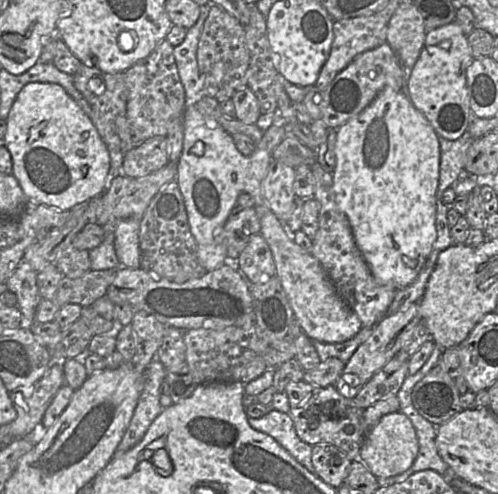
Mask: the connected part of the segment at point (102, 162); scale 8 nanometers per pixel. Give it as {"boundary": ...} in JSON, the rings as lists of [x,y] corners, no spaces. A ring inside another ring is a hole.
{"boundary":[[[32,82],[21,89],[7,117],[3,144],[11,154],[12,174],[27,199],[70,210],[107,189],[108,148],[90,118],[57,83]]]}

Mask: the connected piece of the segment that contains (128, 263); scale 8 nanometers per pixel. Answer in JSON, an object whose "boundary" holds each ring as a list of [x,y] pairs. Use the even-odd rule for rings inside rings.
{"boundary":[[[127,218],[115,225],[114,245],[121,266],[139,268],[141,252],[139,244],[139,229],[141,219]]]}

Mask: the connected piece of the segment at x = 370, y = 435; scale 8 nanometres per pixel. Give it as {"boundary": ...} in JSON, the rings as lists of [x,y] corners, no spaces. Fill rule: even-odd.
{"boundary":[[[401,412],[384,415],[366,434],[359,459],[375,477],[388,478],[408,470],[418,455],[419,445],[414,426]]]}

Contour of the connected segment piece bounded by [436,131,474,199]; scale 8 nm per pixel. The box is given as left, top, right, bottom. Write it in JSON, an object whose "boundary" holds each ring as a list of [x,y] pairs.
{"boundary":[[[466,131],[456,140],[448,140],[439,136],[440,173],[436,198],[442,199],[444,191],[452,187],[463,172],[467,151],[474,138]]]}

